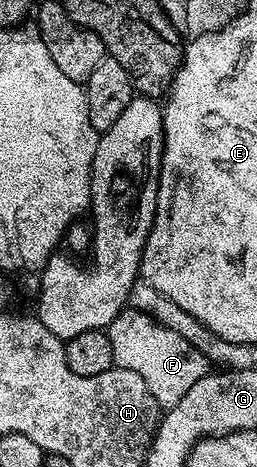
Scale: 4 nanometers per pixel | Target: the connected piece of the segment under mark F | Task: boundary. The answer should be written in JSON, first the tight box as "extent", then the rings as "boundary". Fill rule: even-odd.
{"extent":[105,307,209,406],"boundary":[[[124,307],[119,317],[105,331],[109,346],[113,348],[114,367],[141,374],[141,378],[145,378],[145,386],[149,386],[149,394],[153,394],[161,406],[170,406],[185,398],[193,382],[206,376],[209,371],[205,354],[201,354],[197,346],[185,342],[181,334],[161,326],[153,317],[146,316],[136,308]]]}

